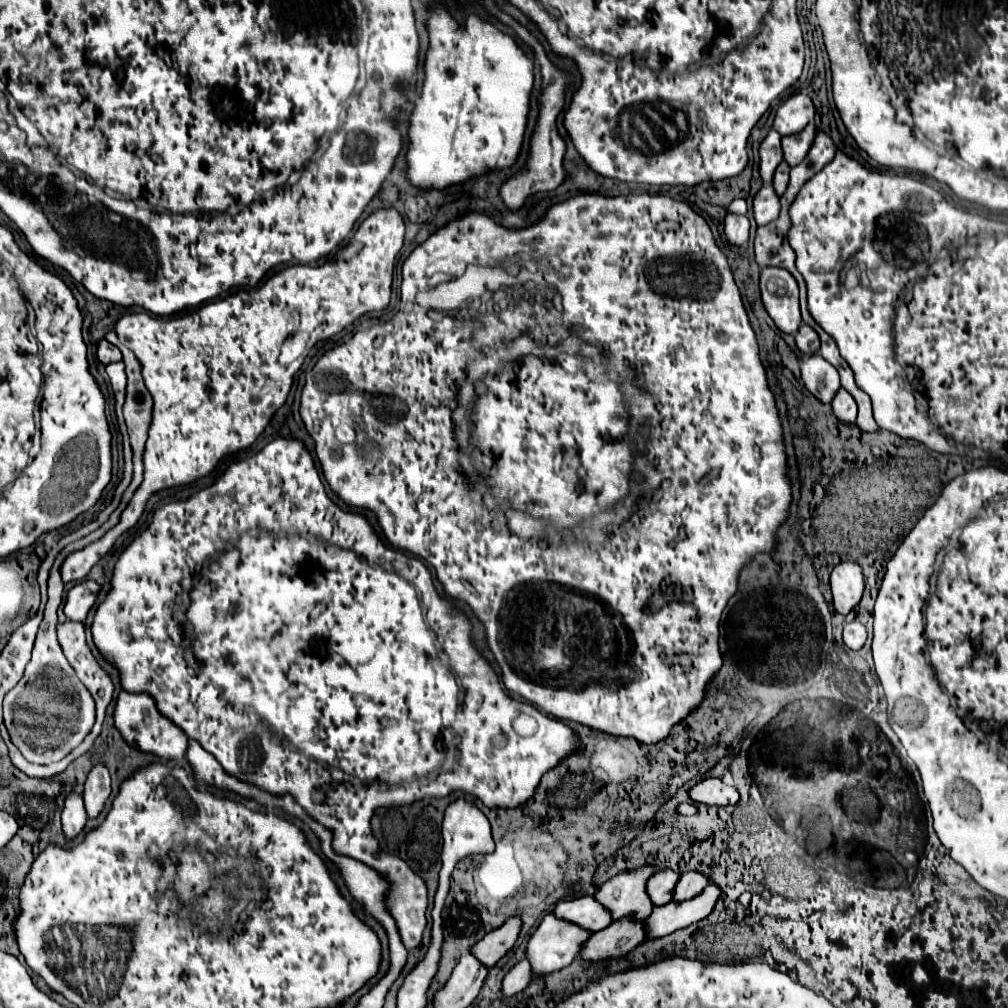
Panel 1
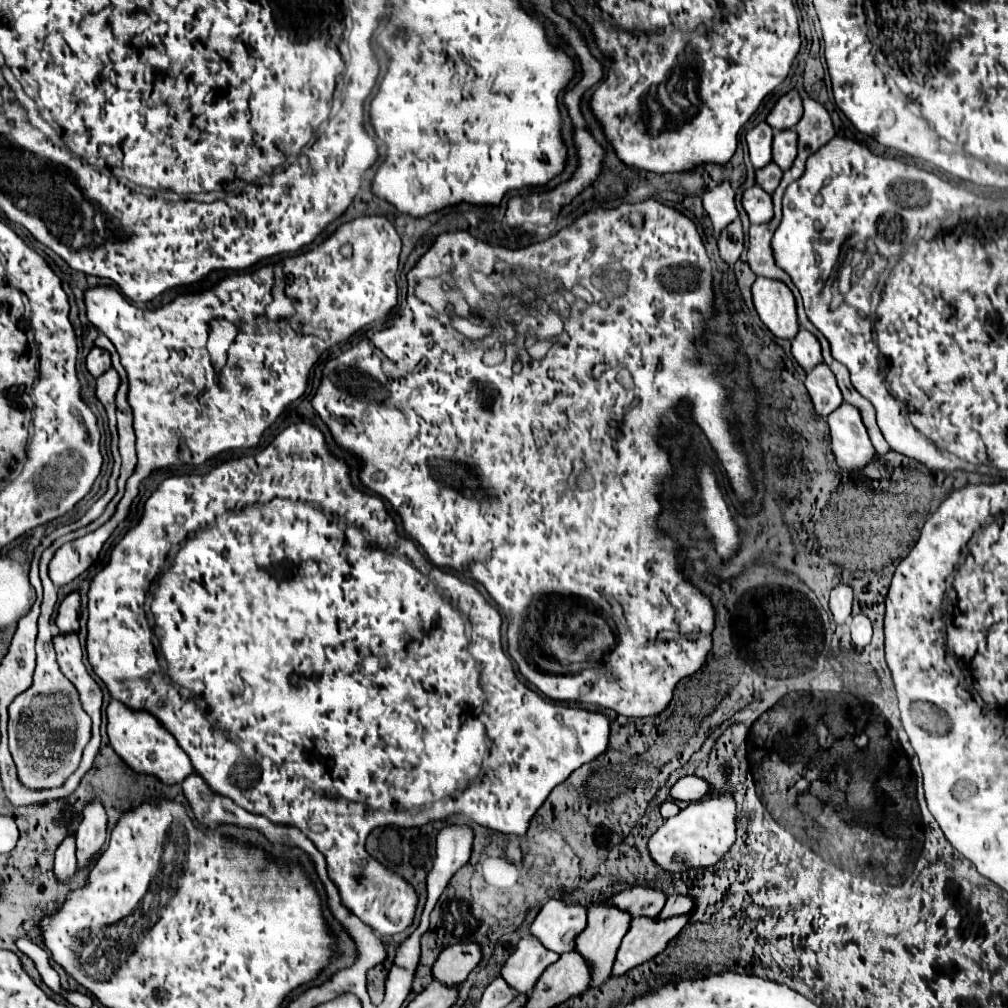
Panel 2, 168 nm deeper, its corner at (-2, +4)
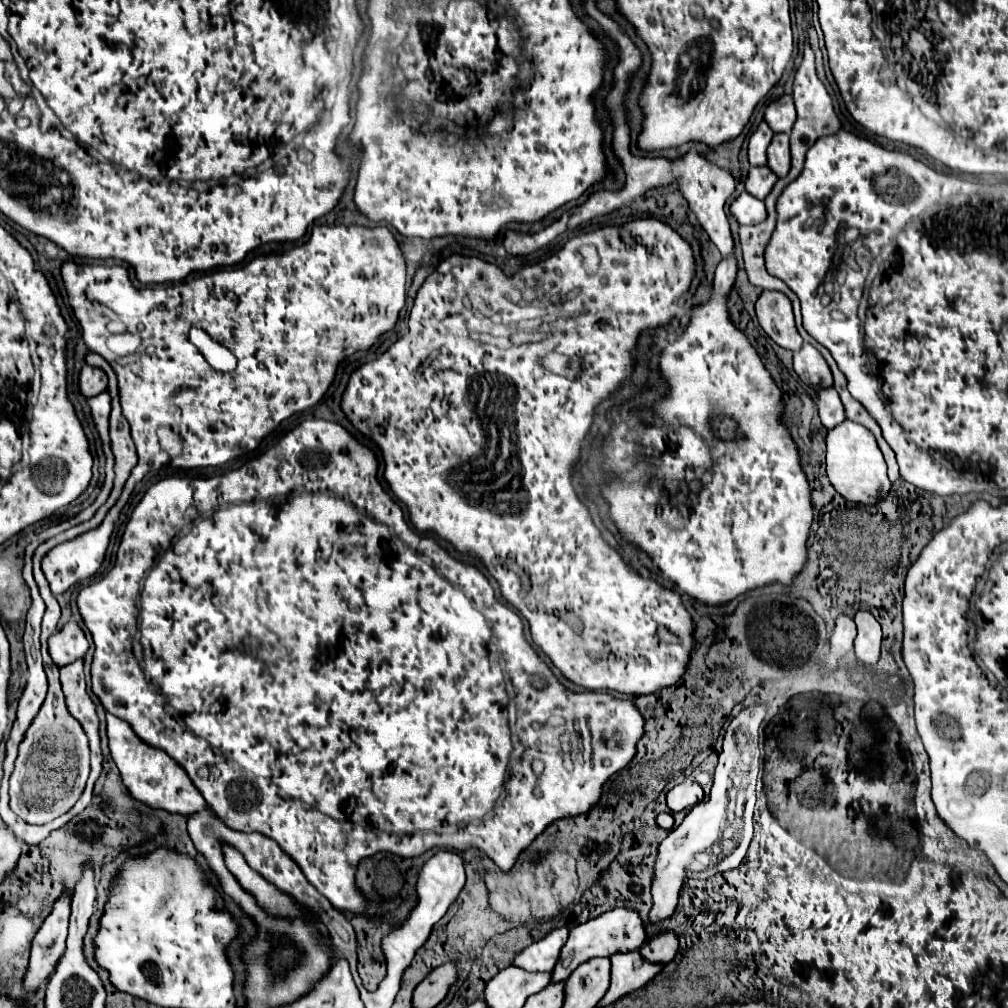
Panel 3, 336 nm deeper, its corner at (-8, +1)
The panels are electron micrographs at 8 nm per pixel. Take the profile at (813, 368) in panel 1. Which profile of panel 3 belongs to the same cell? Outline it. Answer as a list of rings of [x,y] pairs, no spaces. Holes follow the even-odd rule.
[[[822,389],[818,395],[818,411],[820,411],[820,421],[826,429],[834,429],[840,425],[844,417],[844,407],[840,405],[840,397],[836,397],[834,389]]]

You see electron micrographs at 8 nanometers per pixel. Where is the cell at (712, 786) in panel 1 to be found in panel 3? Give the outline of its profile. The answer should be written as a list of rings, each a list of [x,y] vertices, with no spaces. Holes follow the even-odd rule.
[[[698,783],[676,785],[666,793],[666,805],[672,813],[694,807],[694,803],[698,803],[698,799],[702,799],[702,789],[698,787]]]

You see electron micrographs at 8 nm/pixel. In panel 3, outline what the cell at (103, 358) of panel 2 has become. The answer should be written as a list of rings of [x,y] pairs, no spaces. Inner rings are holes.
[[[90,365],[82,367],[80,379],[78,379],[78,389],[86,399],[106,391],[106,385],[108,385],[108,379],[106,379],[104,371],[100,371],[96,367],[90,367]]]

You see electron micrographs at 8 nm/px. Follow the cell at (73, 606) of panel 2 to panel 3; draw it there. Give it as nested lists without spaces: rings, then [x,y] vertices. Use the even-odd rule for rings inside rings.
[[[68,621],[60,631],[48,639],[50,657],[56,667],[66,667],[78,659],[84,659],[88,651],[88,641],[76,621]]]

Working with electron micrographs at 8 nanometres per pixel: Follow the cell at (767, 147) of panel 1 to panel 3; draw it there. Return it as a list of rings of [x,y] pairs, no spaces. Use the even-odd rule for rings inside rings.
[[[762,121],[748,141],[748,161],[750,165],[766,165],[766,149],[772,141],[772,129]]]

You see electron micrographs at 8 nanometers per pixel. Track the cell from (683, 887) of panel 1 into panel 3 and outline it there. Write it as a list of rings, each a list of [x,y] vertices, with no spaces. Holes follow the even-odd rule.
[[[660,933],[654,935],[648,945],[640,947],[640,955],[654,965],[668,965],[678,951],[678,939],[674,933]]]

